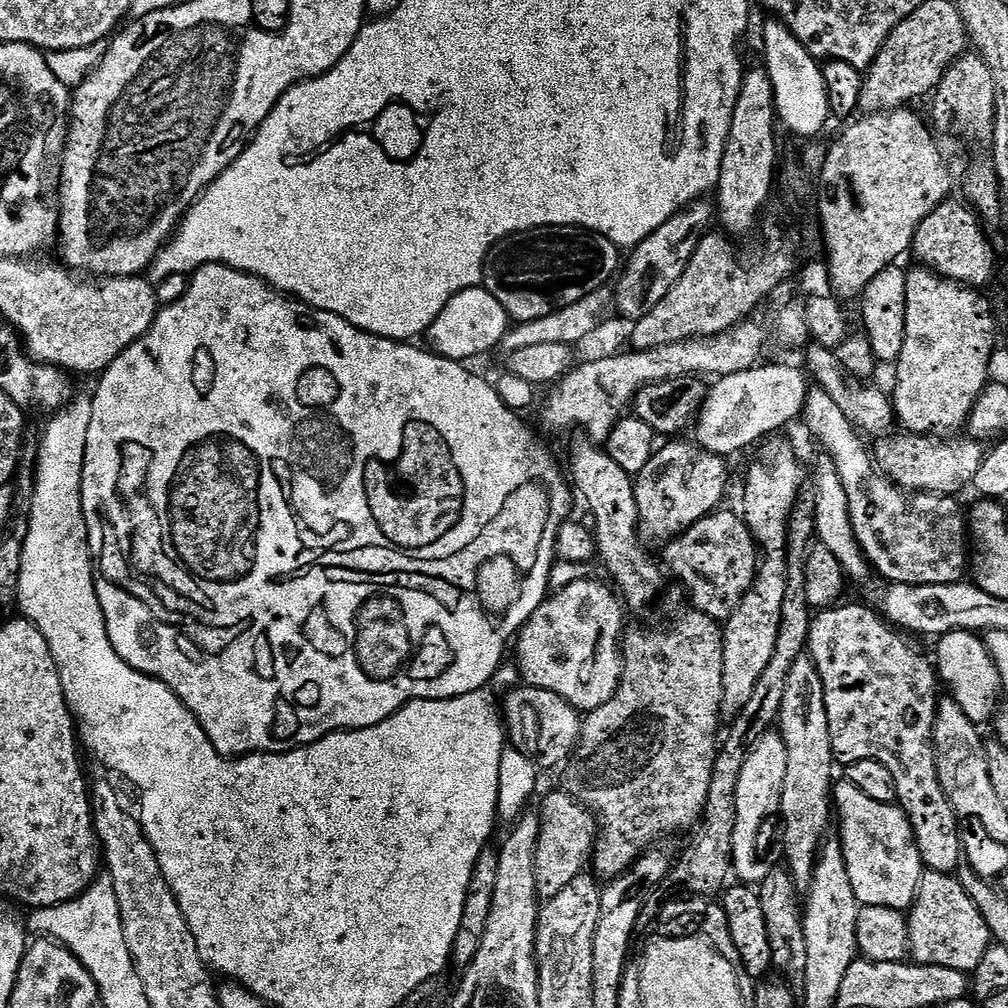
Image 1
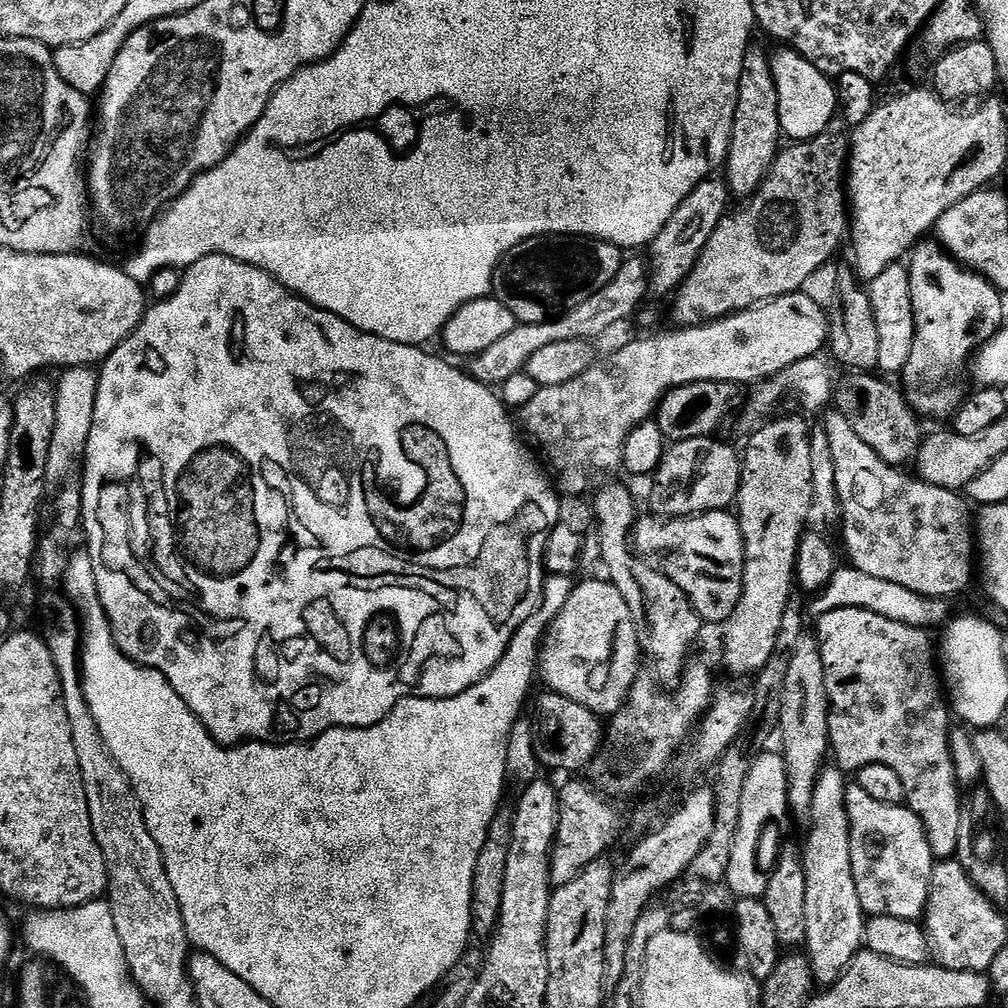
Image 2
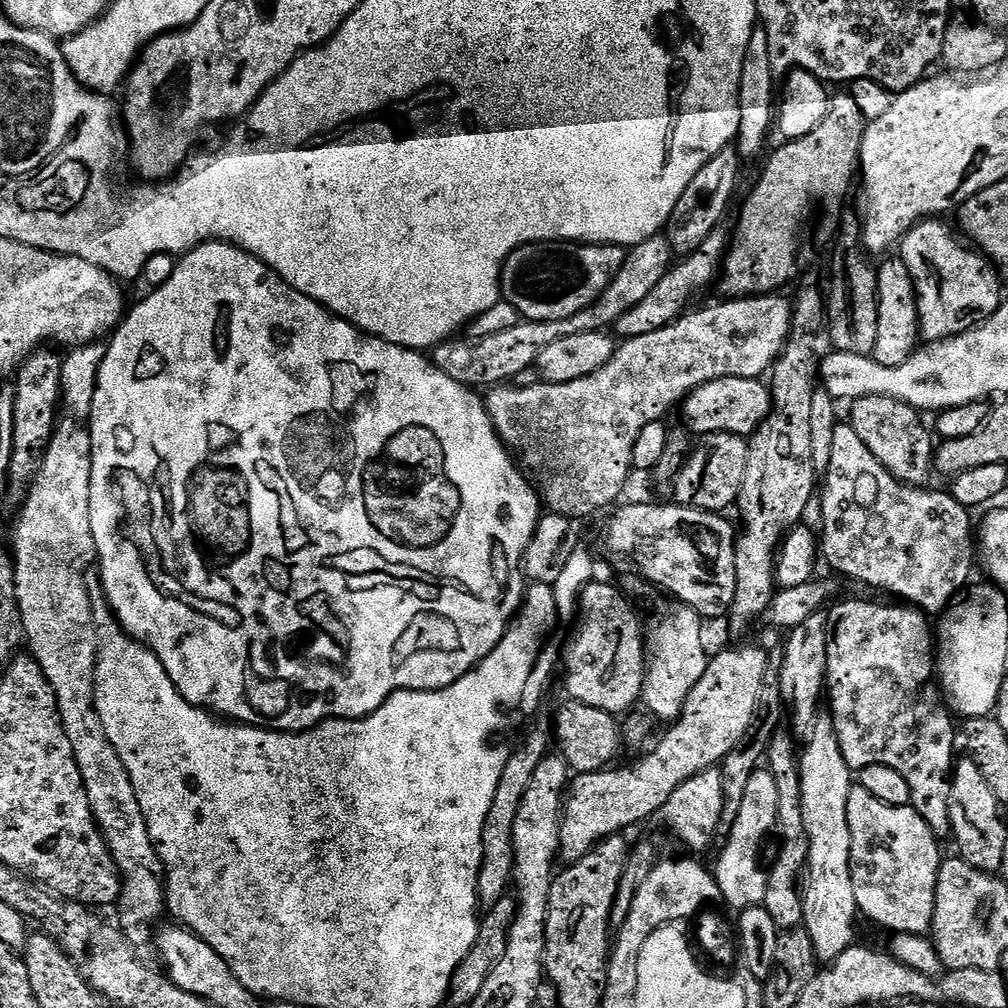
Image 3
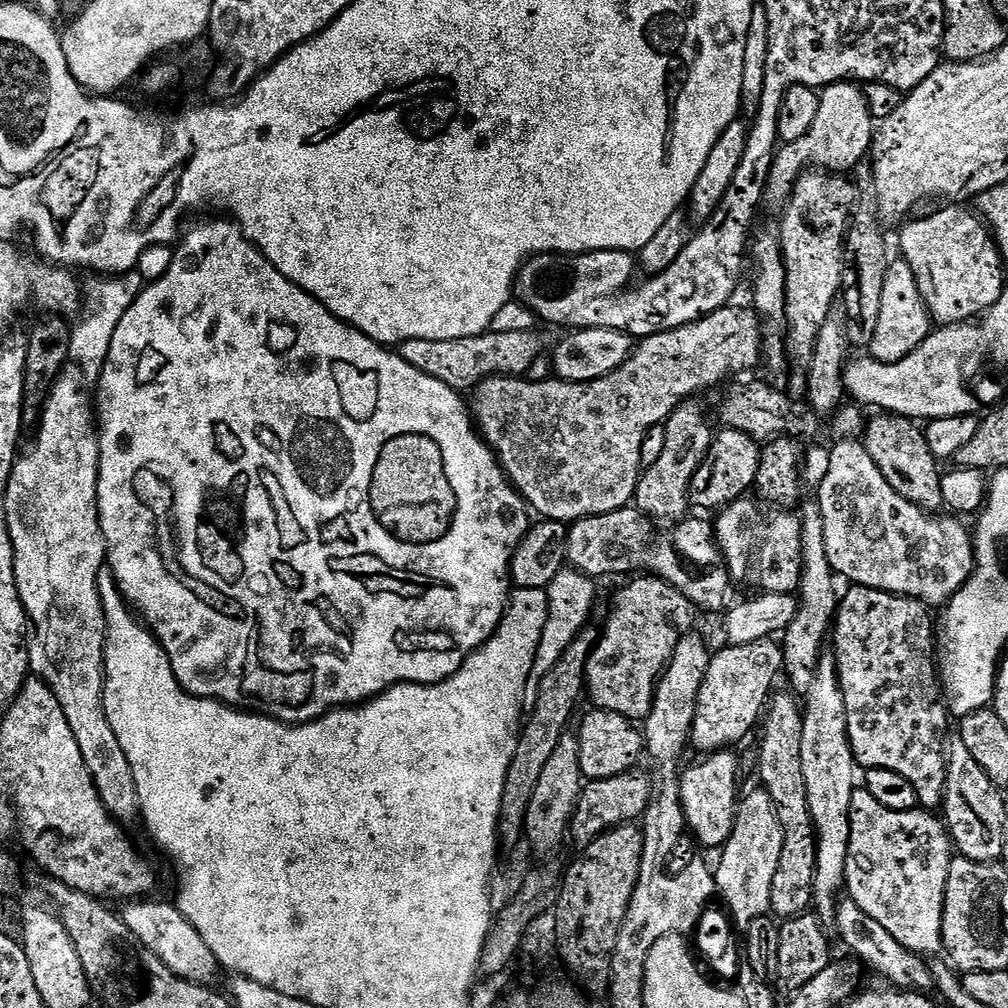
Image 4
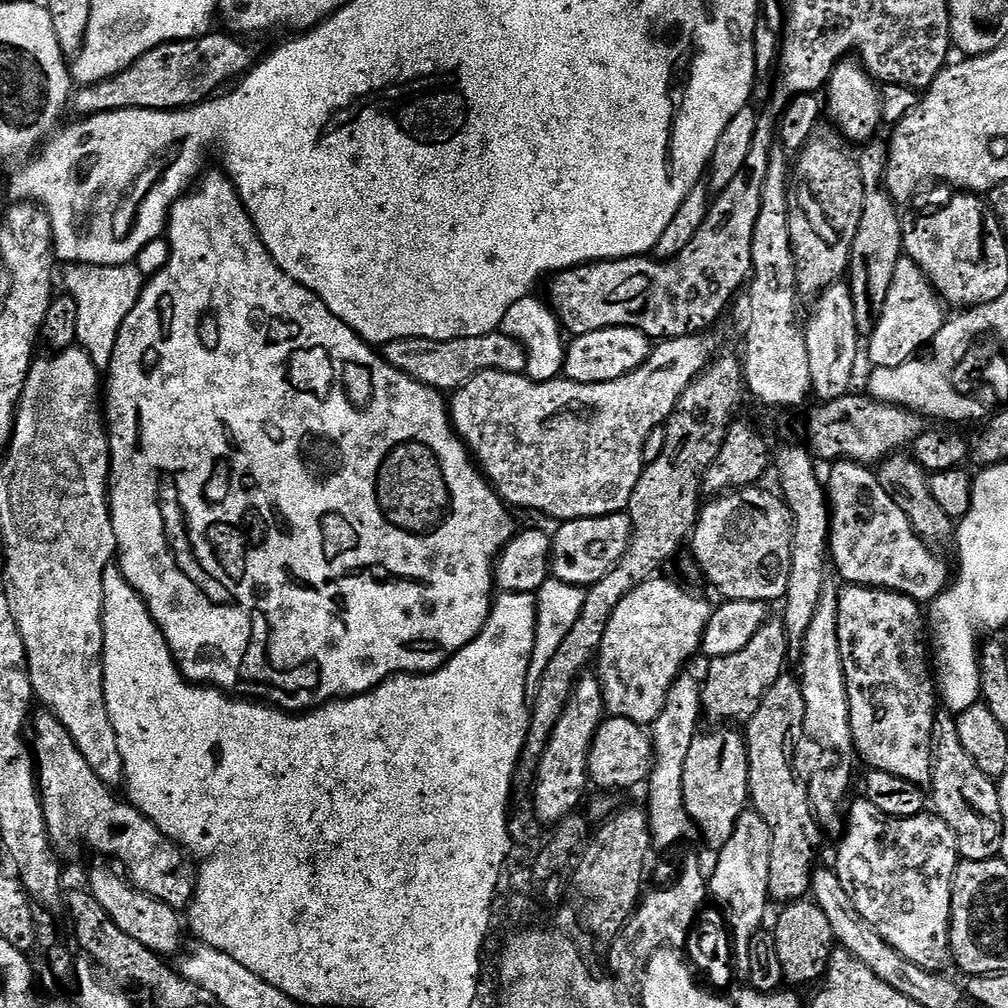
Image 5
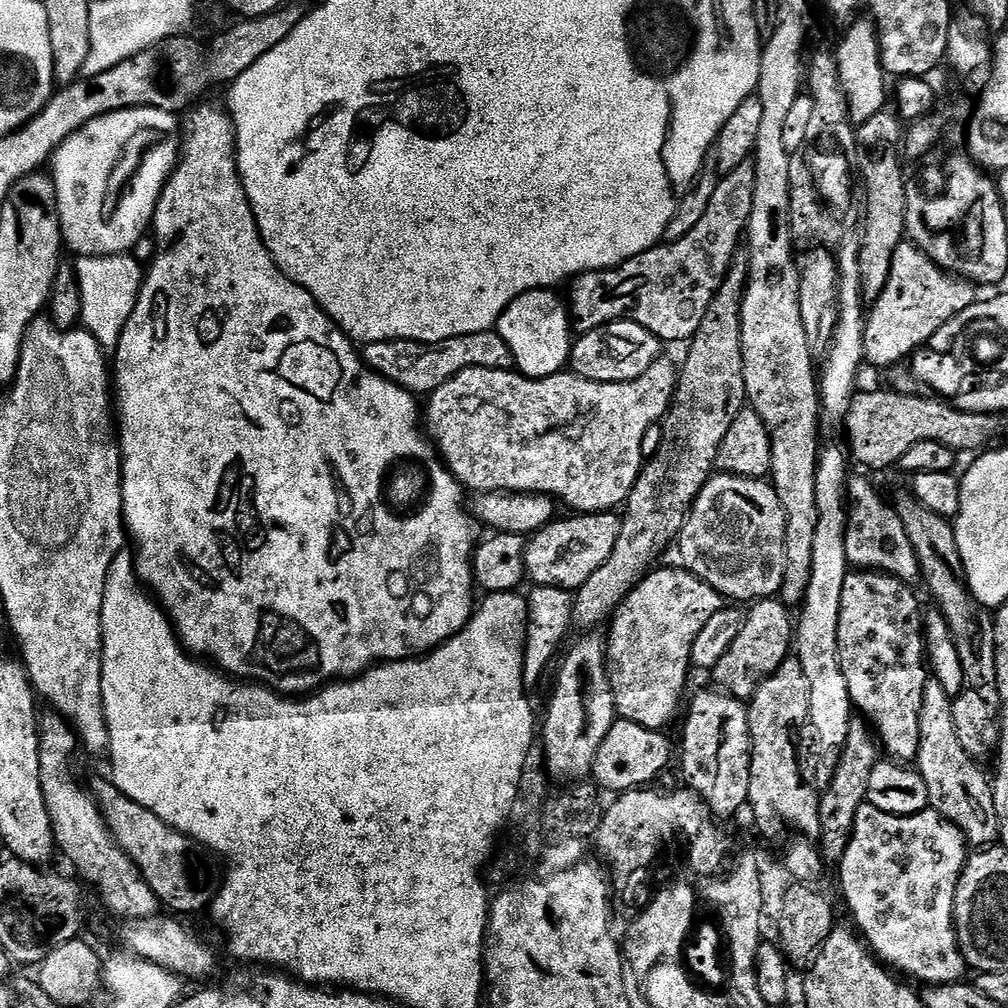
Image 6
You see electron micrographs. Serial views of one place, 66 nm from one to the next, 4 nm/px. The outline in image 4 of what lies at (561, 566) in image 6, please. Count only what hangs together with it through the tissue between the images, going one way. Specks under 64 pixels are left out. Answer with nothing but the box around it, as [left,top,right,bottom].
[567,506,734,613]

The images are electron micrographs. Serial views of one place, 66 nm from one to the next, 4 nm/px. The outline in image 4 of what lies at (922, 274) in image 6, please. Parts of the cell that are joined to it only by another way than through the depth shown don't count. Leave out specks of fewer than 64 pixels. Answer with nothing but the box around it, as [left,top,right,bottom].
[870,258,929,363]

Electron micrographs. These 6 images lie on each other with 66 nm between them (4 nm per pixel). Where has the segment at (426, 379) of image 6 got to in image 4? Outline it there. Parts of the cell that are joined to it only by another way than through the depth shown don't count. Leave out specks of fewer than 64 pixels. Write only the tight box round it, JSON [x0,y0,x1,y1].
[399,330,545,394]

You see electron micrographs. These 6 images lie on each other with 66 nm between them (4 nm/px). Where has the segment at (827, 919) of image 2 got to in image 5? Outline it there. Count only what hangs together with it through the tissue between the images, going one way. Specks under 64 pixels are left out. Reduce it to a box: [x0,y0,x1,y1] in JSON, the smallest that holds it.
[794,582,854,826]

